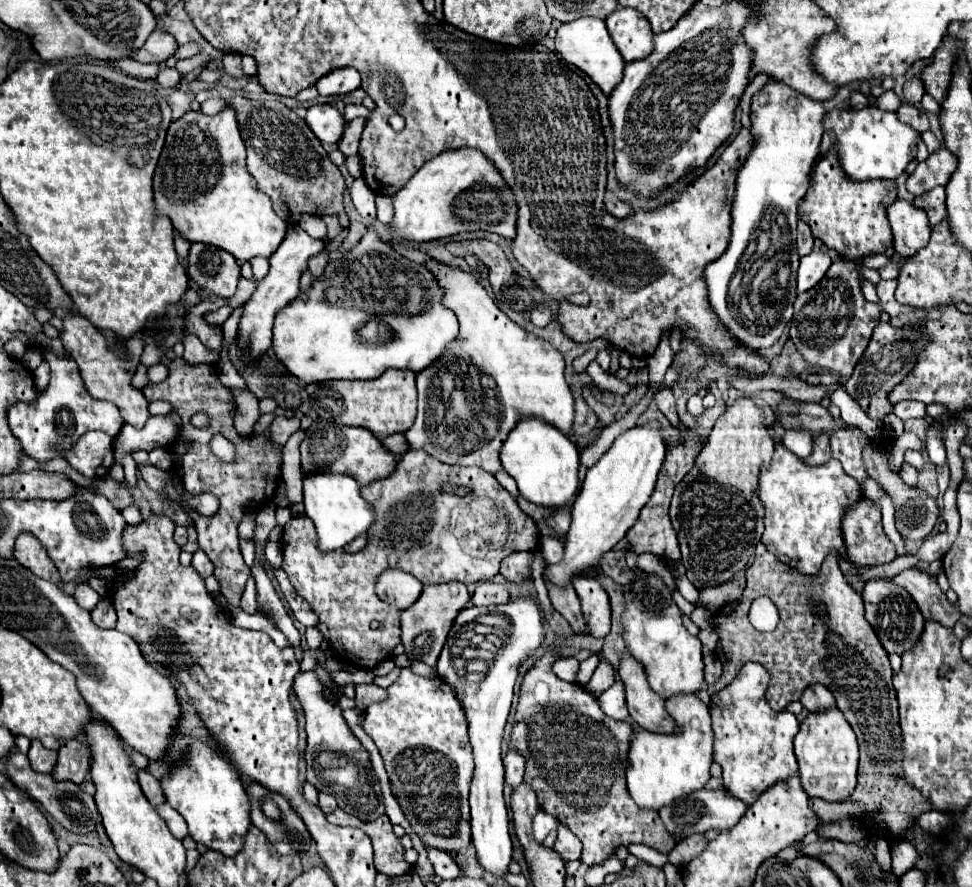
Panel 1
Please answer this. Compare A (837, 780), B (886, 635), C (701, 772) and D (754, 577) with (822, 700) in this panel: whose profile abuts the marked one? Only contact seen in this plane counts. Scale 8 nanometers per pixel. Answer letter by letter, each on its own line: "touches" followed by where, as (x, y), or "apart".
A: touches (822, 708)
B: apart
C: apart
D: touches (823, 685)

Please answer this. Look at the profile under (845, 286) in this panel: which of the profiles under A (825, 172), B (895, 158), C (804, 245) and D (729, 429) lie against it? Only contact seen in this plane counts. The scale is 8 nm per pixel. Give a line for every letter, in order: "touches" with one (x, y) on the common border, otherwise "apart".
A: touches (849, 258)
B: apart
C: apart
D: apart

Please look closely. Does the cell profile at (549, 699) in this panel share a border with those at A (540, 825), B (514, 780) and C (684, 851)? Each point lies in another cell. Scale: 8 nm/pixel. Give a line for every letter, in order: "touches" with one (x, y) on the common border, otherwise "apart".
A: touches (550, 814)
B: touches (524, 760)
C: touches (673, 848)

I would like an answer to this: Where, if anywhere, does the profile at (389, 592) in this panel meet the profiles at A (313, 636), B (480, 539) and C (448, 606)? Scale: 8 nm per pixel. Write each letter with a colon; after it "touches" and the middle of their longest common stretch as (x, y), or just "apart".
A: apart
B: touches (399, 569)
C: touches (415, 600)

